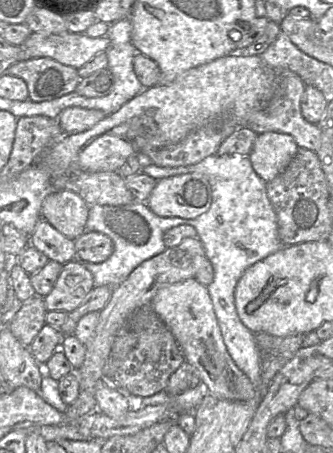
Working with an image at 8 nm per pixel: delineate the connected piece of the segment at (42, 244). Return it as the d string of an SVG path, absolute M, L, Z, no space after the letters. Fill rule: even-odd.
M40 218L29 244L43 253L51 261L64 265L76 258L75 240L69 239L57 231L48 221Z

